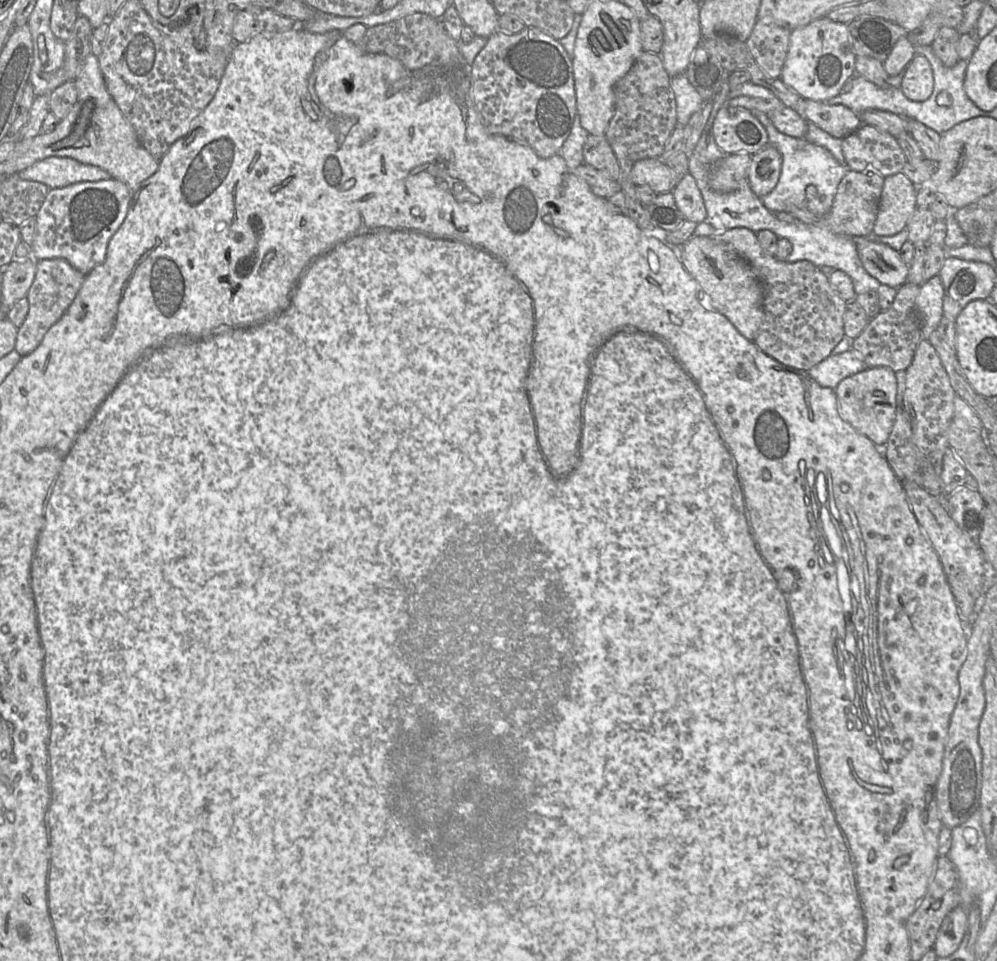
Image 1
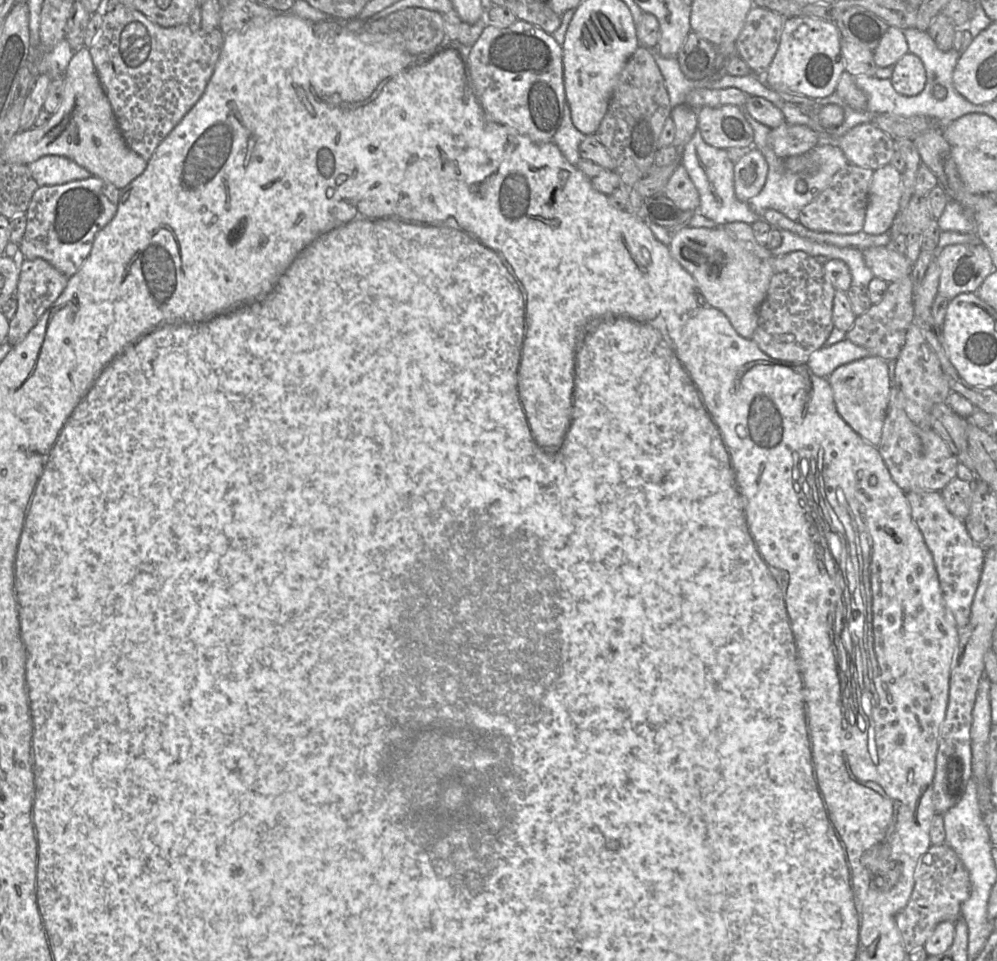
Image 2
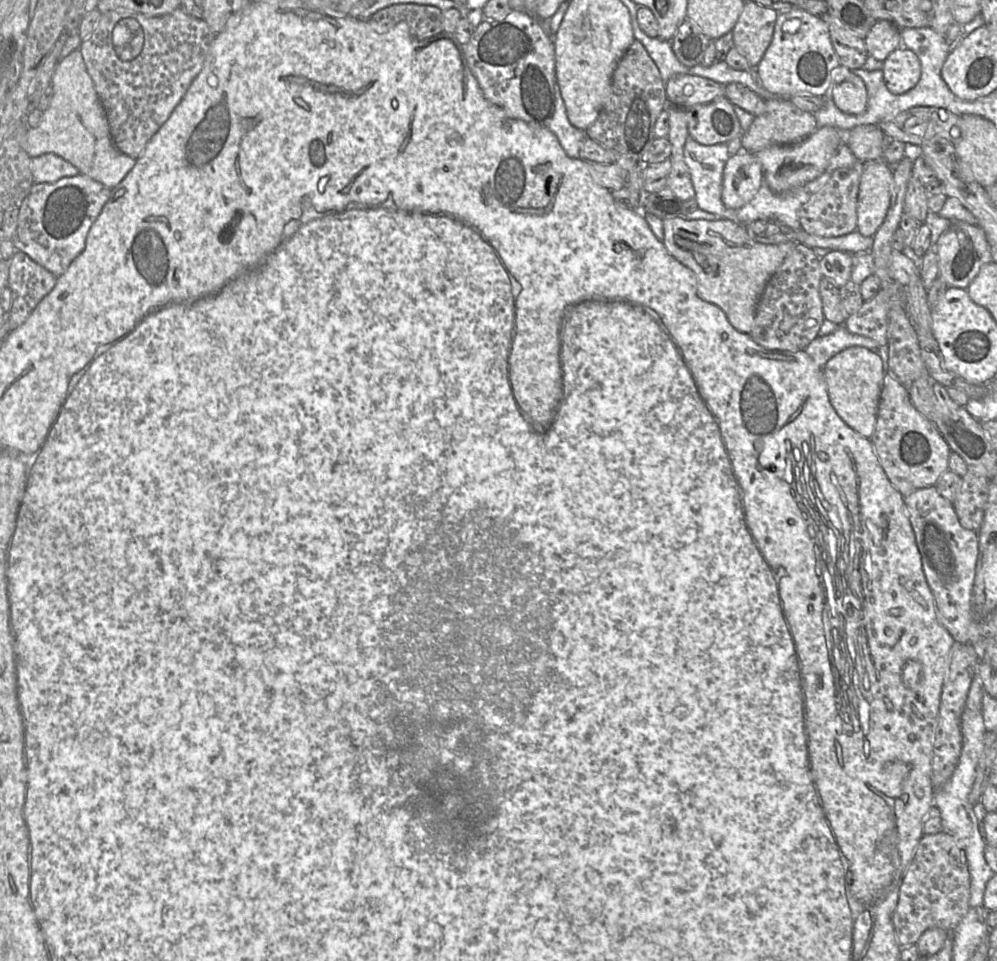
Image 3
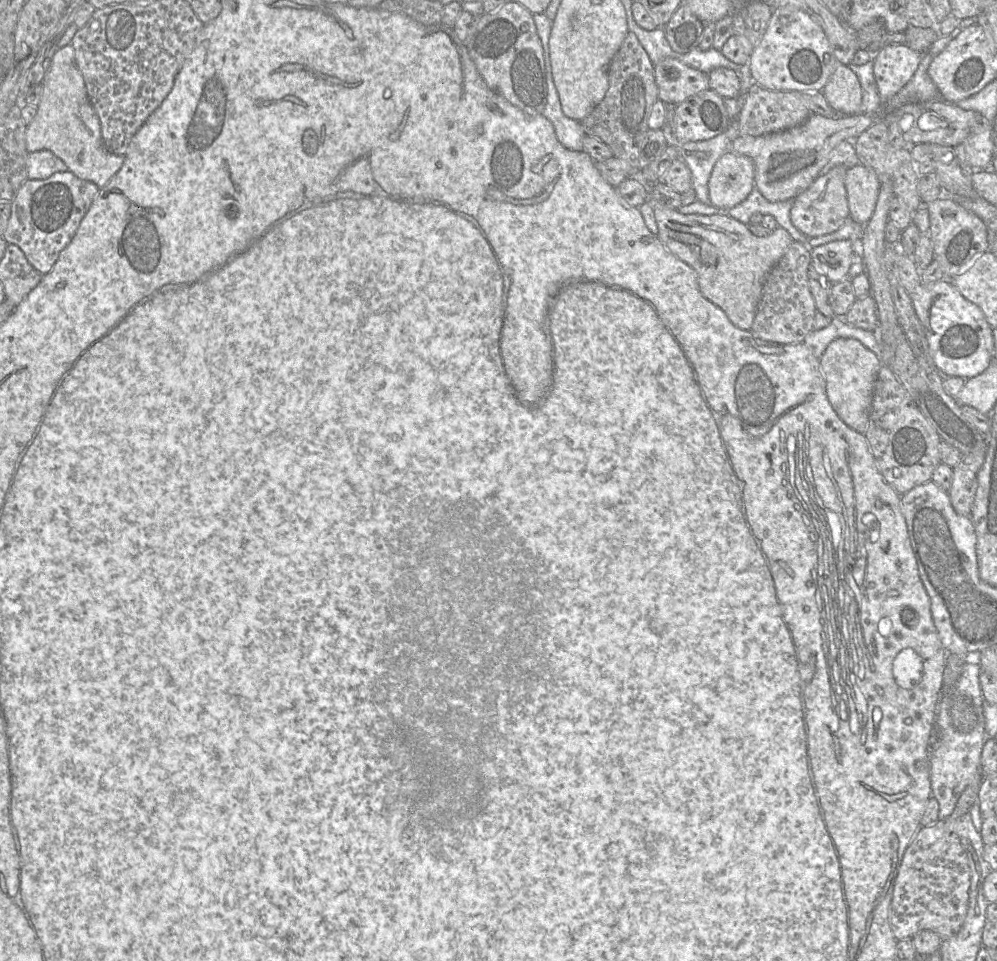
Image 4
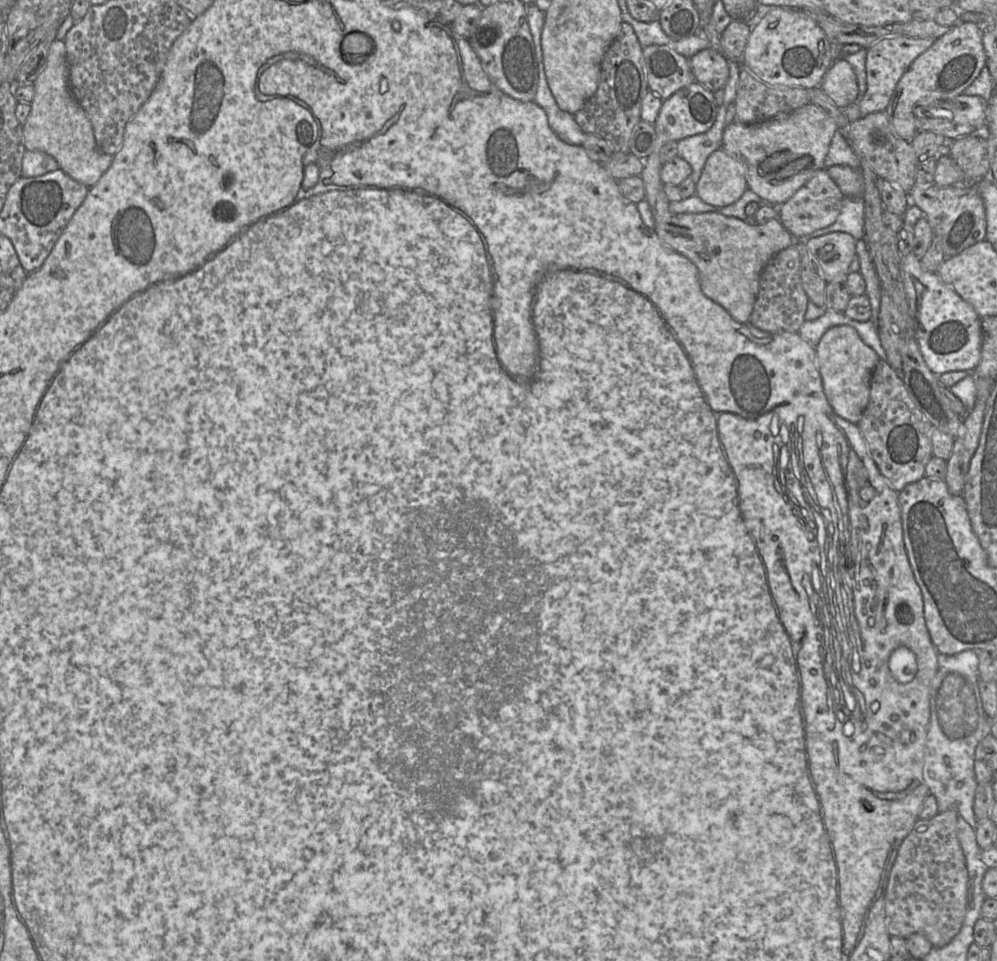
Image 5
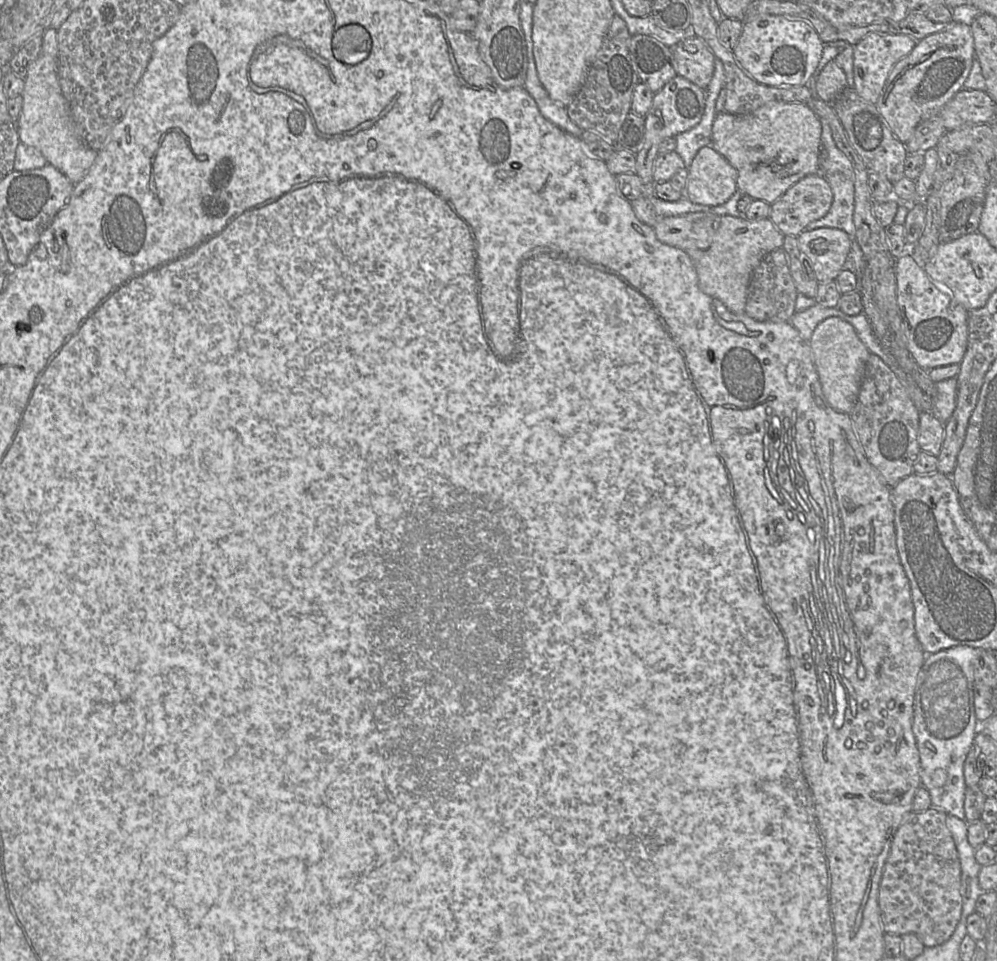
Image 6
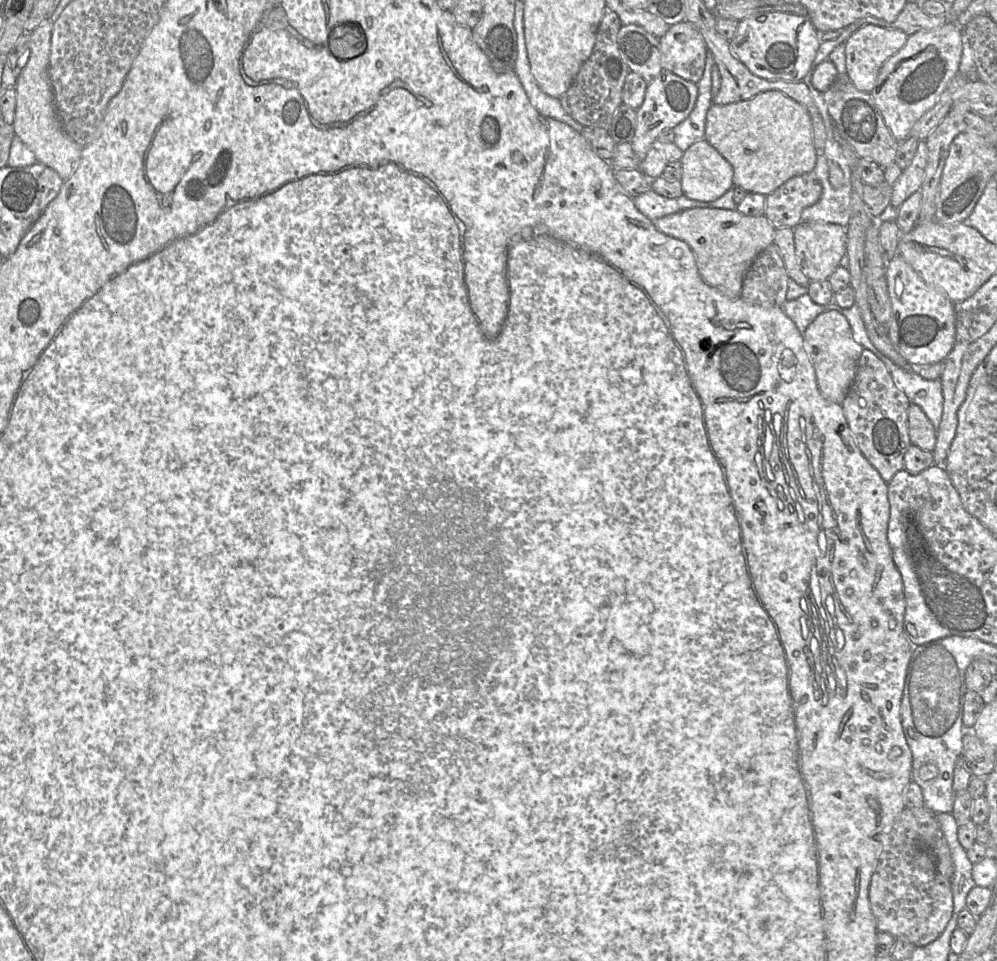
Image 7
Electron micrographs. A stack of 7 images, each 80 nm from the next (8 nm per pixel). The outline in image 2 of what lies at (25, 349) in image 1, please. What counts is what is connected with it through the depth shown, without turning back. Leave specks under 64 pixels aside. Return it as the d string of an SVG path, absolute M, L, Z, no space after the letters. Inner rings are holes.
M22 259L15 291L17 310L9 321L8 342L14 346L21 342L37 324L46 310L52 306L65 290L68 277L43 259Z

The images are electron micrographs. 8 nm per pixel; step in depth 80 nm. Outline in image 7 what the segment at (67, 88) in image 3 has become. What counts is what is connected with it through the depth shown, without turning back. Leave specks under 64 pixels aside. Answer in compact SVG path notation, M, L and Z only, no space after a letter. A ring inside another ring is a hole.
M45 20L27 34L29 58L17 76L14 88L16 109L13 129L15 135L35 154L39 163L54 169L65 180L78 165L83 147L66 135L56 113L49 77L52 28L53 22Z

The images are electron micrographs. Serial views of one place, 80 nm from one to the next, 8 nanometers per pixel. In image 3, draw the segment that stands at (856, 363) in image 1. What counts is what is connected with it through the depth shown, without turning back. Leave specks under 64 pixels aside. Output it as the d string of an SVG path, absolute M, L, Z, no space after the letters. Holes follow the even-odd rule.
M844 325L826 336L818 336L803 350L821 369L837 353L853 346L861 346L878 352L878 344L867 337L850 333Z

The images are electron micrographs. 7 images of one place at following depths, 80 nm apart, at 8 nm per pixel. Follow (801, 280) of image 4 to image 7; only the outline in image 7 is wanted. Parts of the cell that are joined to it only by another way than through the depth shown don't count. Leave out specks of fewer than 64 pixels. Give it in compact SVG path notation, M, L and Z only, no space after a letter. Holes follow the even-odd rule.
M775 245L760 252L747 270L741 297L762 307L781 307L787 300L789 276Z

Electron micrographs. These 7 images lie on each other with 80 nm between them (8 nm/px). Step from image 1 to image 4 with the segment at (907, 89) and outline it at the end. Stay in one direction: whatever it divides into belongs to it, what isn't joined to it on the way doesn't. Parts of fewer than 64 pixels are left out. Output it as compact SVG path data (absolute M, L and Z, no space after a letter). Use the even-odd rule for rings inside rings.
M885 44L872 61L878 93L885 103L913 78L921 55L906 44Z

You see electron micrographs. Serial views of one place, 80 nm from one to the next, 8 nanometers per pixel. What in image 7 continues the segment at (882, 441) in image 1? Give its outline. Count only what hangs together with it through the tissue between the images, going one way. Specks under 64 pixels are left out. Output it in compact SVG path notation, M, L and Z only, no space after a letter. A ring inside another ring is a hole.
M836 310L823 312L811 322L802 336L820 392L829 401L842 404L854 381L858 360L864 349L854 340L848 320Z

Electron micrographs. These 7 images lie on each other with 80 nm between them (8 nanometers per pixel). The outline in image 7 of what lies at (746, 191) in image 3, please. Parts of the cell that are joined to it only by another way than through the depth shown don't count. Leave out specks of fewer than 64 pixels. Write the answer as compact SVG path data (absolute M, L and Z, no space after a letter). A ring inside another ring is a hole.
M706 140L692 144L681 158L683 195L712 202L734 187L733 167Z

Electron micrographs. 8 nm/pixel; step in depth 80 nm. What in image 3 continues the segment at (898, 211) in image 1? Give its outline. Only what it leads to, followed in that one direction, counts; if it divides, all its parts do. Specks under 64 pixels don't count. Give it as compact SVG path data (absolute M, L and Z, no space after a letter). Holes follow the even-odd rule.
M883 160L863 163L857 201L857 230L873 237L882 225L894 190L893 167Z

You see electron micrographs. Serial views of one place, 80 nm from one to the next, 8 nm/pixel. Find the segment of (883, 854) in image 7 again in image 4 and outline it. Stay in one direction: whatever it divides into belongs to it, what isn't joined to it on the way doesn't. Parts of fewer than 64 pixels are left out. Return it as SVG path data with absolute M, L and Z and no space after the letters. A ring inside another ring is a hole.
M981 780L968 785L949 817L930 826L921 826L907 847L890 903L890 926L897 941L912 939L922 930L931 930L944 940L961 929L968 911L971 870L954 823L961 815L969 813L977 801Z

